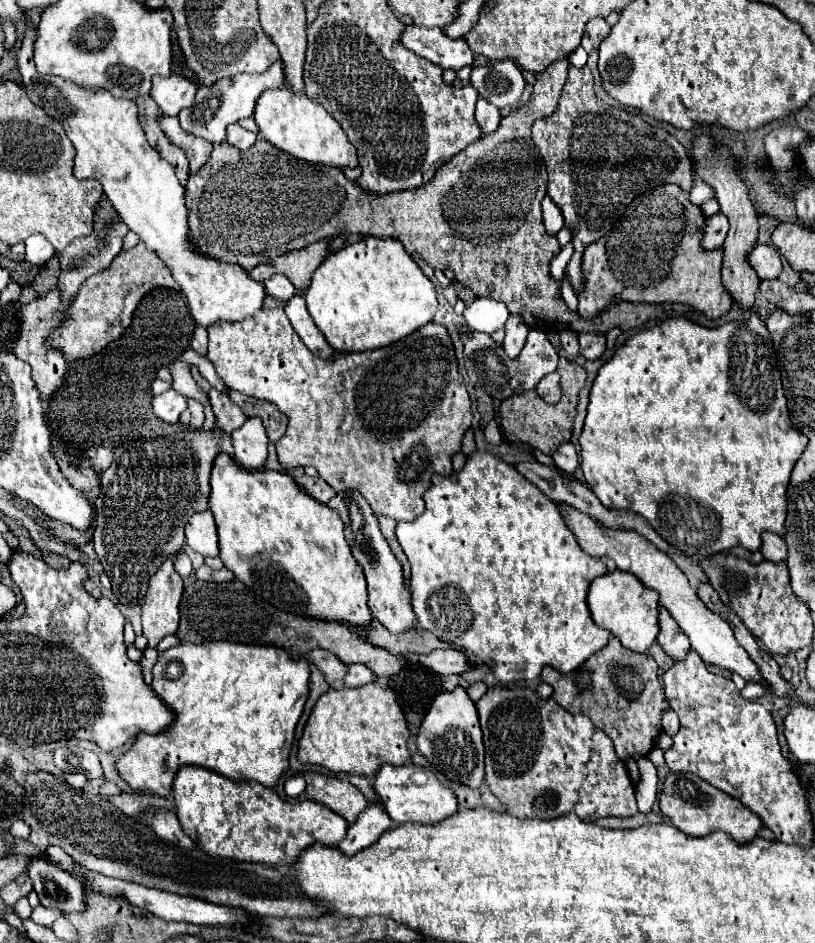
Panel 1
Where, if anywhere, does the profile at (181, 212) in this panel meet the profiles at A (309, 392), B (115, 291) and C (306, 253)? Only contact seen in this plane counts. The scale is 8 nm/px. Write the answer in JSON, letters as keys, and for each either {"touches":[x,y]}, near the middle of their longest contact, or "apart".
{"A":{"touches":[235,321]},"B":{"touches":[162,262]},"C":{"touches":[253,278]}}

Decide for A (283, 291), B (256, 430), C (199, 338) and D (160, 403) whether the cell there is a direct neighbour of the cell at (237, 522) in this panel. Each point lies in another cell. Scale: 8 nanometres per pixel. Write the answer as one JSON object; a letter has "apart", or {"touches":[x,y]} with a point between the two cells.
{"A":"apart","B":{"touches":[245,467]},"C":"apart","D":"apart"}

